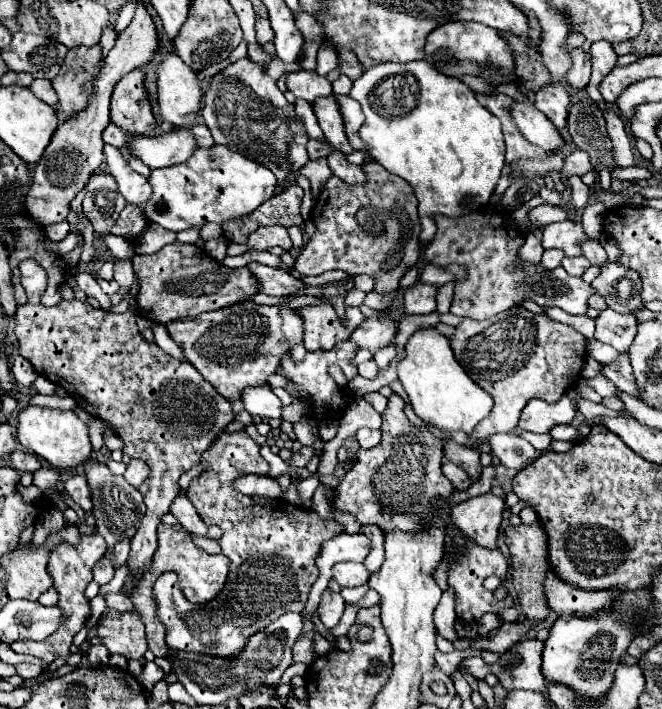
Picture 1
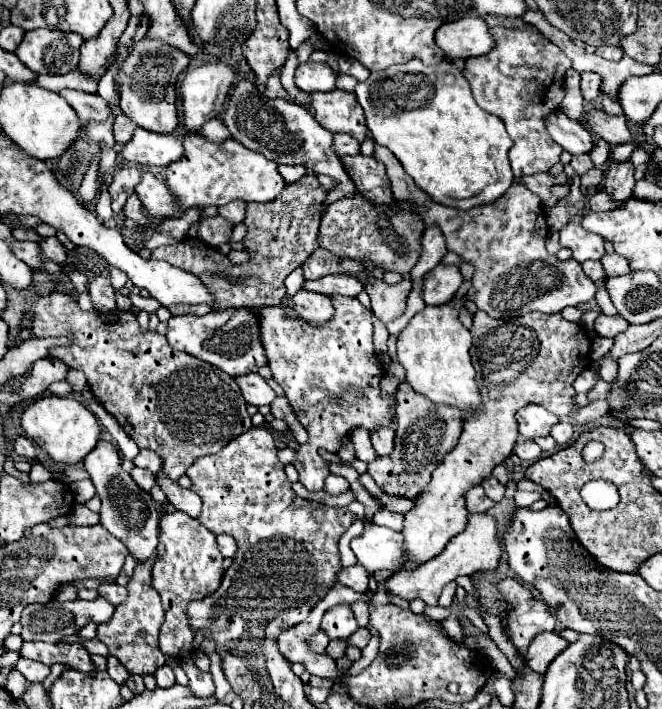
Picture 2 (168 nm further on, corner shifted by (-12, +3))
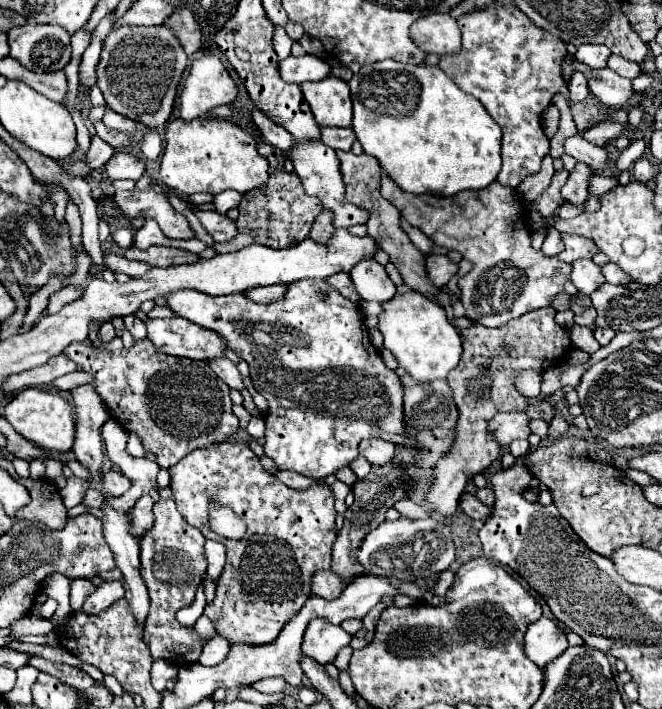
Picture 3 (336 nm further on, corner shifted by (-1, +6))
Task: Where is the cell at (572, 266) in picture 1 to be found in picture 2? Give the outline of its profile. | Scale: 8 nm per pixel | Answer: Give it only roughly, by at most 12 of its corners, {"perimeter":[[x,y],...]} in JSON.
{"perimeter":[[584,261],[582,269],[600,287],[608,277],[600,261]]}

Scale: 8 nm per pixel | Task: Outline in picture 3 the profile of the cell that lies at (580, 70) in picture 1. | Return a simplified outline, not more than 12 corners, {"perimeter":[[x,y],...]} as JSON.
{"perimeter":[[573,74],[569,92],[573,104],[583,102],[589,96],[585,74]]}

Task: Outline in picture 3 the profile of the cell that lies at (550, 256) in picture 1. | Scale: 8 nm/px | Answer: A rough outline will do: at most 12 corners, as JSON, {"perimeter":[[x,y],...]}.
{"perimeter":[[551,226],[541,252],[557,256],[563,250],[561,234]]}

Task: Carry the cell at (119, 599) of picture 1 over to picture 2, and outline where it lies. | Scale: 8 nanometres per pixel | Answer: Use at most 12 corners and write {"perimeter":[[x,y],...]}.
{"perimeter":[[102,583],[98,595],[112,605],[120,605],[126,597],[126,587]]}

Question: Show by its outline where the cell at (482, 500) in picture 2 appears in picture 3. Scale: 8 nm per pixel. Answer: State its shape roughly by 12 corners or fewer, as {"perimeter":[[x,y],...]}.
{"perimeter":[[475,494],[461,496],[459,508],[475,520],[491,516],[491,508]]}

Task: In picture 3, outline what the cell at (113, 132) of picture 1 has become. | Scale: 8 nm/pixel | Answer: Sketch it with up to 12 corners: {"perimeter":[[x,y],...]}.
{"perimeter":[[107,108],[103,124],[127,134],[135,132],[135,122]]}

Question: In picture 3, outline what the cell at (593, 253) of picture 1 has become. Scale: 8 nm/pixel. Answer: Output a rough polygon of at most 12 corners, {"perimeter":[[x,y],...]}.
{"perimeter":[[613,262],[603,264],[605,280],[611,284],[629,284],[627,276]]}

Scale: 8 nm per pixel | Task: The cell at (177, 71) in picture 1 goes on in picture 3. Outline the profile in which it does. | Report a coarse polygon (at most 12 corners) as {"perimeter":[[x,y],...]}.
{"perimeter":[[217,56],[193,62],[181,88],[181,118],[195,120],[237,96]]}

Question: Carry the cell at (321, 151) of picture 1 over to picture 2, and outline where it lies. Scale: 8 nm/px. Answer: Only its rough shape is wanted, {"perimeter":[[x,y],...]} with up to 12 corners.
{"perimeter":[[344,133],[334,135],[334,149],[340,157],[358,155],[360,143]]}

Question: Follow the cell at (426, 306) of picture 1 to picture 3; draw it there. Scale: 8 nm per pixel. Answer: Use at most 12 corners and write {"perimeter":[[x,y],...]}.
{"perimeter":[[447,256],[427,258],[427,276],[433,286],[445,288],[459,266]]}

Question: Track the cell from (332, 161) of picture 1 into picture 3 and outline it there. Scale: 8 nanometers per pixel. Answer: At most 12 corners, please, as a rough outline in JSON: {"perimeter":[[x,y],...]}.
{"perimeter":[[337,152],[345,198],[369,212],[369,236],[403,282],[435,300],[425,256],[379,194],[381,166],[369,154]]}

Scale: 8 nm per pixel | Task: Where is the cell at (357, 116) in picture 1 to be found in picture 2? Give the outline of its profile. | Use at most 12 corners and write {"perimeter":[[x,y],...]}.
{"perimeter":[[388,149],[394,197],[476,271],[476,307],[506,319],[594,299],[546,251],[538,195],[514,179],[462,211],[432,201]]}

